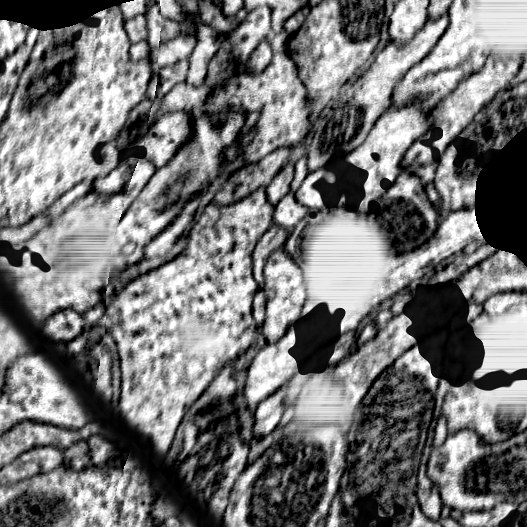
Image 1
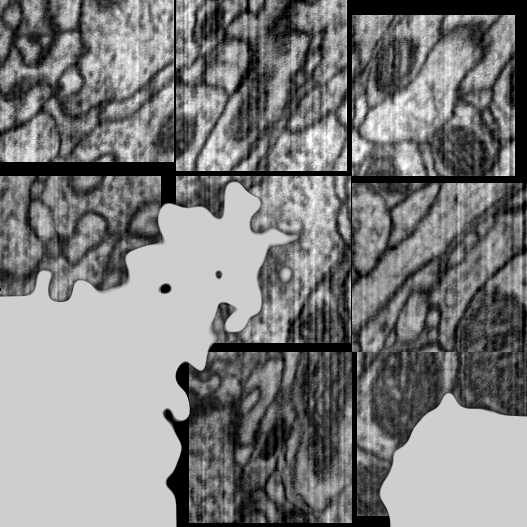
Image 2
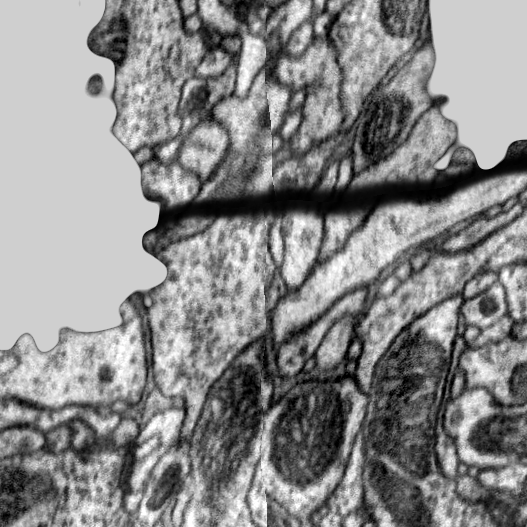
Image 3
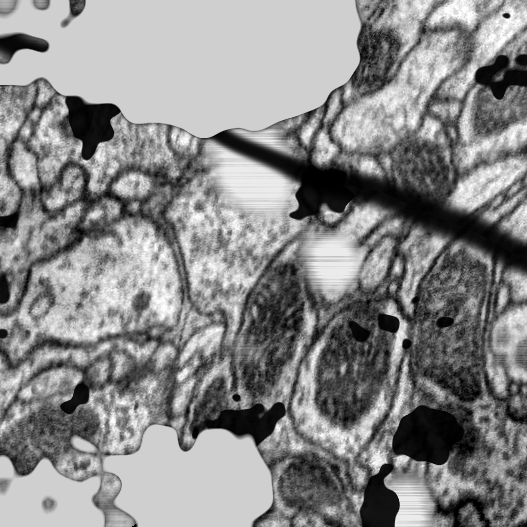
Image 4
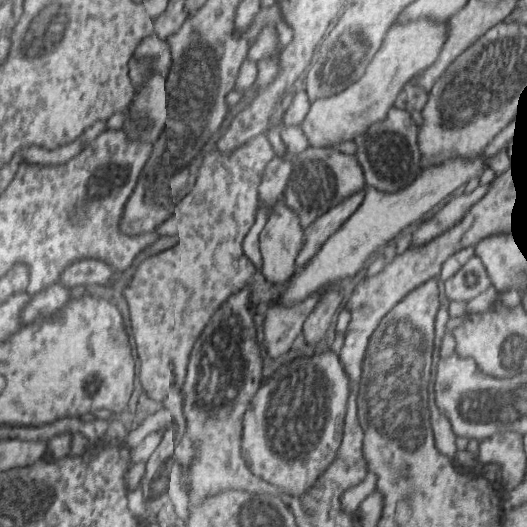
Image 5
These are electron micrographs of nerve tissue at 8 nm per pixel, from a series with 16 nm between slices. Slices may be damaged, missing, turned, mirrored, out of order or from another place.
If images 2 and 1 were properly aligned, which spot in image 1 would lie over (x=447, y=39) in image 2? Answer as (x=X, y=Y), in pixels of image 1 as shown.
(x=399, y=105)

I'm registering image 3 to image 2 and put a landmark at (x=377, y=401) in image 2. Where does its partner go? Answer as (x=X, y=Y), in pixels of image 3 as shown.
(x=277, y=441)

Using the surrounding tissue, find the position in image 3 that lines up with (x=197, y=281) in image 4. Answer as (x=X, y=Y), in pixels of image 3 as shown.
(x=162, y=360)

